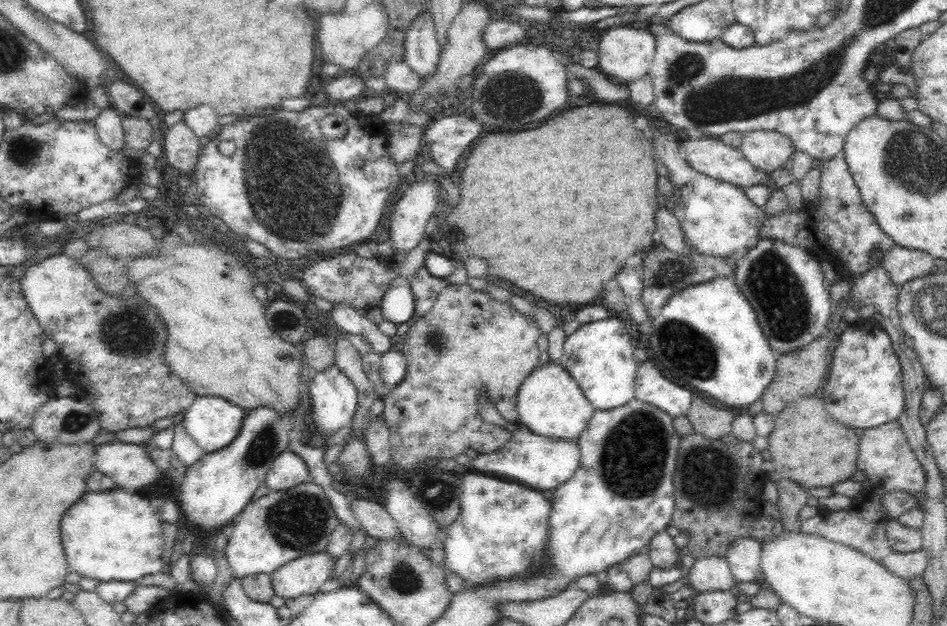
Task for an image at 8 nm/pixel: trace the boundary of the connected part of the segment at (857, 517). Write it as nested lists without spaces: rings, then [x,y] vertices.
[[[899,420],[876,426],[875,429],[864,429],[859,436],[856,462],[857,470],[866,475],[866,480],[861,482],[860,493],[852,497],[852,505],[847,509],[840,510],[840,512],[822,510],[817,516],[801,522],[801,532],[806,535],[820,535],[830,541],[860,551],[906,581],[908,585],[915,577],[922,578],[928,566],[929,552],[925,549],[914,552],[896,552],[890,548],[888,537],[886,537],[886,526],[890,518],[882,503],[882,498],[886,494],[896,491],[905,491],[914,497],[922,496],[922,492],[926,493],[928,474],[918,460]]]

